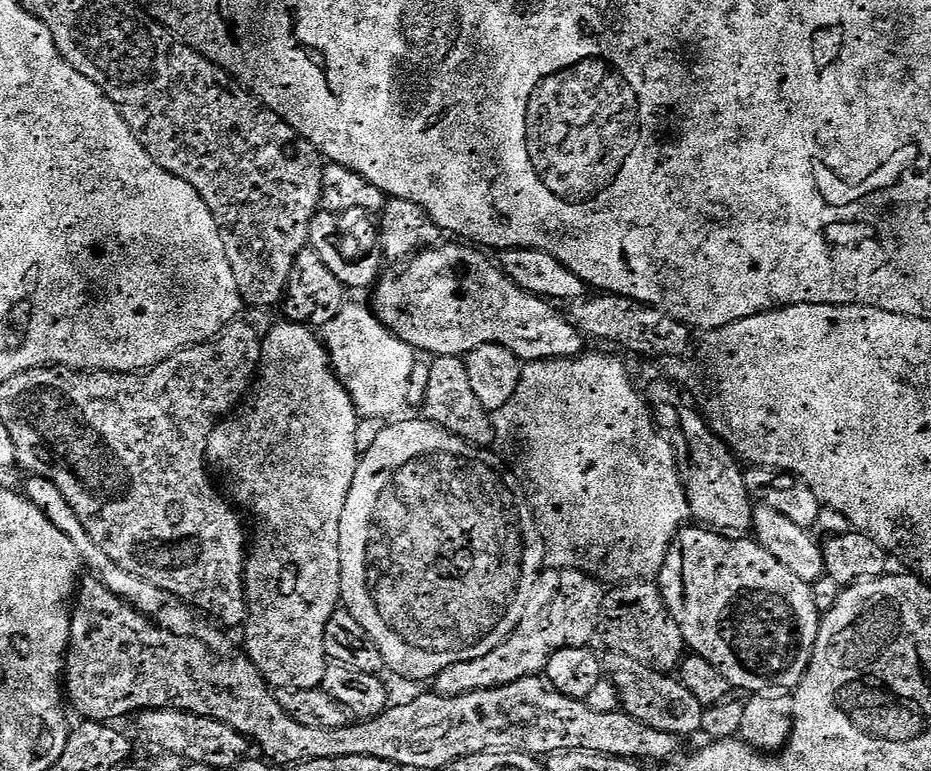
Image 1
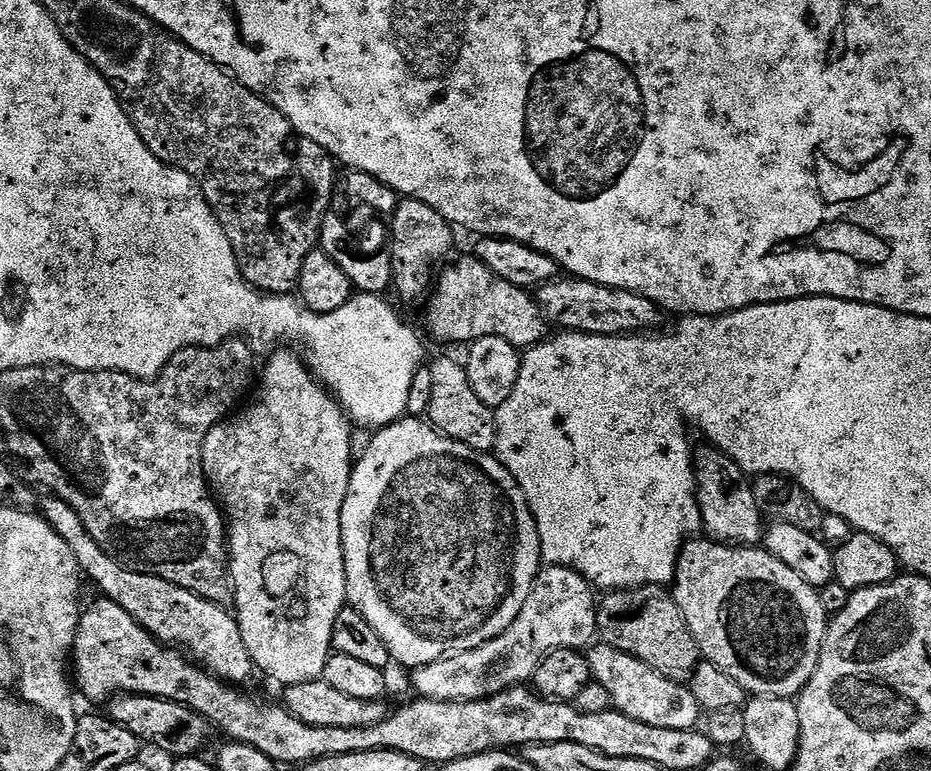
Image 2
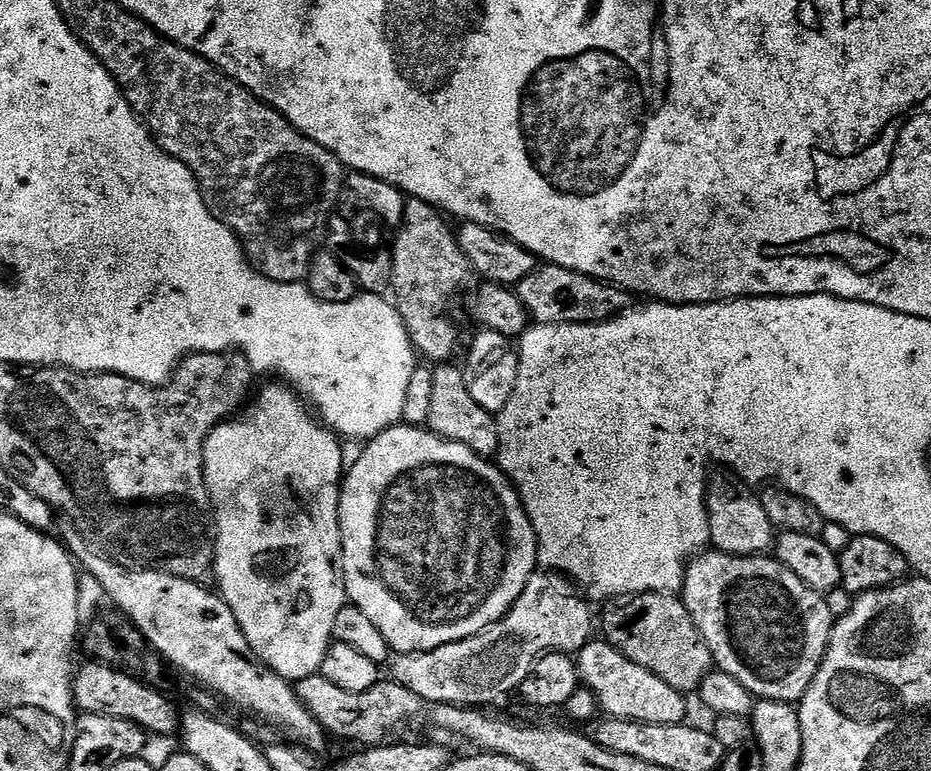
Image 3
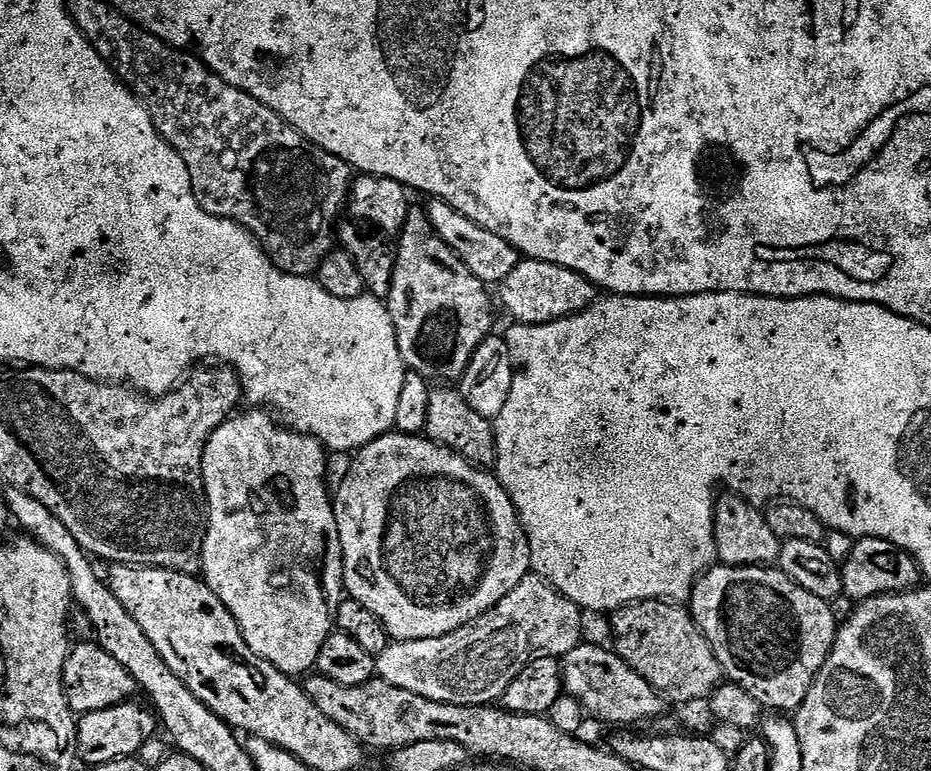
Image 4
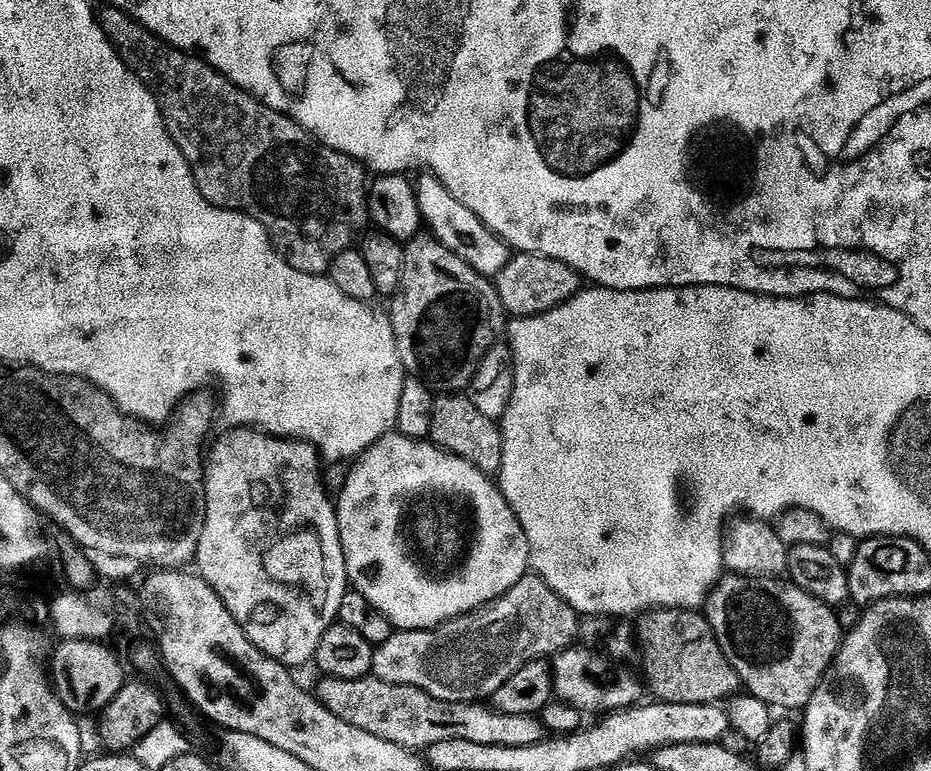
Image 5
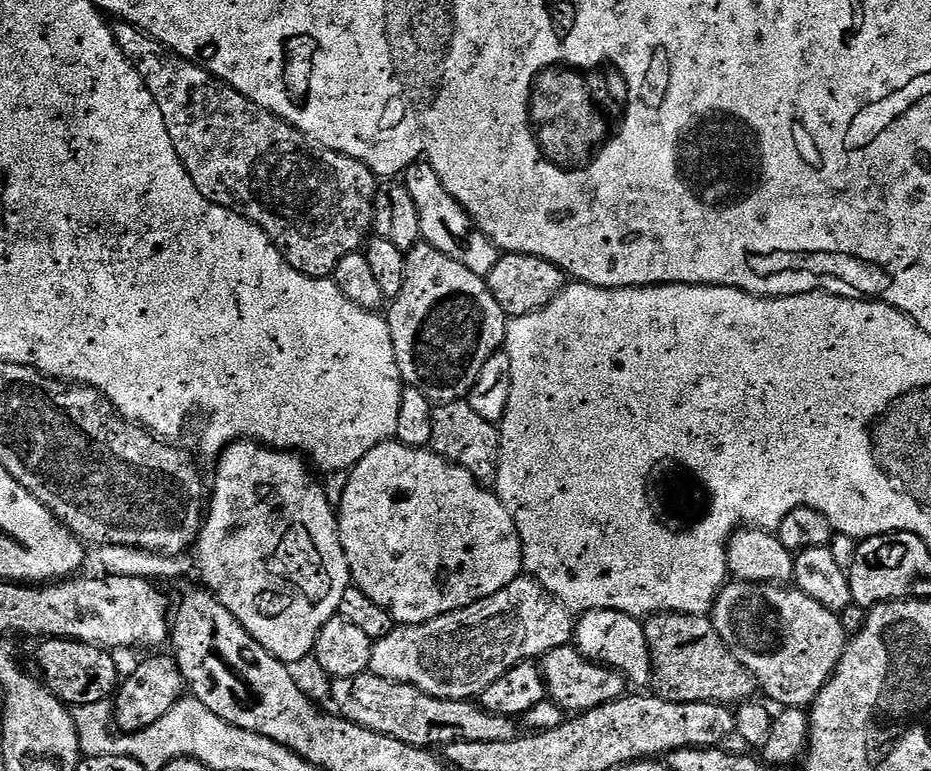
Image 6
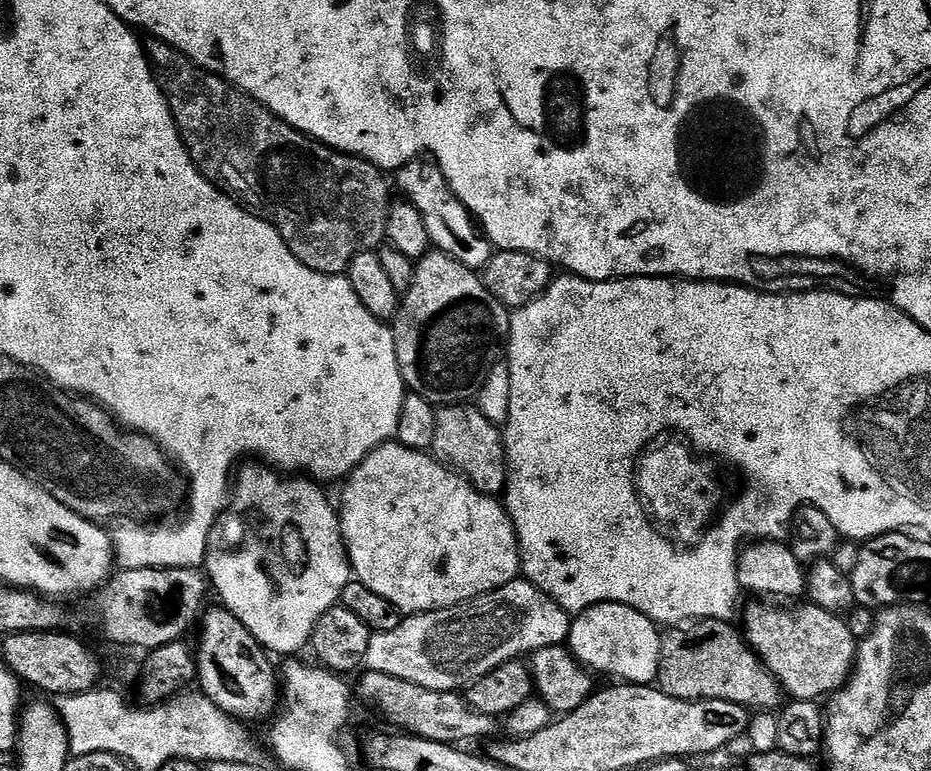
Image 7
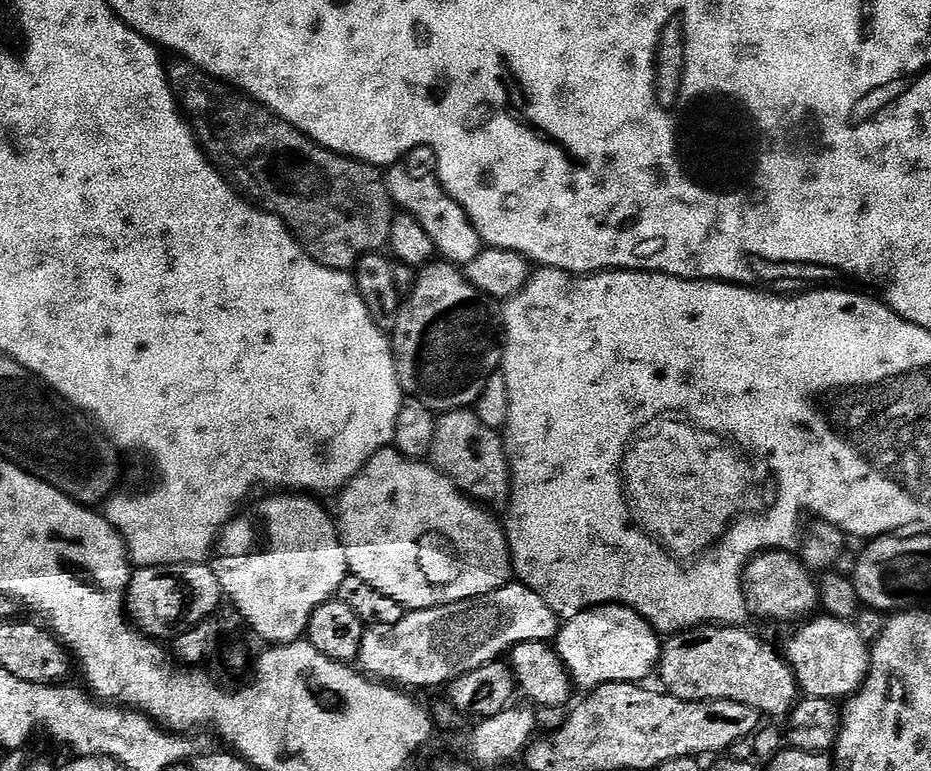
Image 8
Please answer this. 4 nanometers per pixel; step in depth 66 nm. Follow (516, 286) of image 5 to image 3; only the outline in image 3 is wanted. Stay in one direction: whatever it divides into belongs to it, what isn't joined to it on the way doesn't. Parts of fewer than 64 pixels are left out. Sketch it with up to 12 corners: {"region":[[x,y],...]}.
{"region":[[547,262],[514,291],[538,324],[597,324],[625,289]]}

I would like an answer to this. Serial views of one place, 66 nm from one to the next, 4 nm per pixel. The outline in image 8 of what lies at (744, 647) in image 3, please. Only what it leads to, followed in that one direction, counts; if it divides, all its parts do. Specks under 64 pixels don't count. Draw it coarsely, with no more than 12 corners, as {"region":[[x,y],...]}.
{"region":[[813,615],[782,648],[804,696],[843,701],[868,677],[855,623]]}

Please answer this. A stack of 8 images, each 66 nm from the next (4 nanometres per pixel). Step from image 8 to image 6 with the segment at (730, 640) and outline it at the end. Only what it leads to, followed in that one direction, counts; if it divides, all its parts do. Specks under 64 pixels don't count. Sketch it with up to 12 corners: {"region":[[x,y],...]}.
{"region":[[707,615],[643,625],[655,695],[736,706],[757,695]]}

